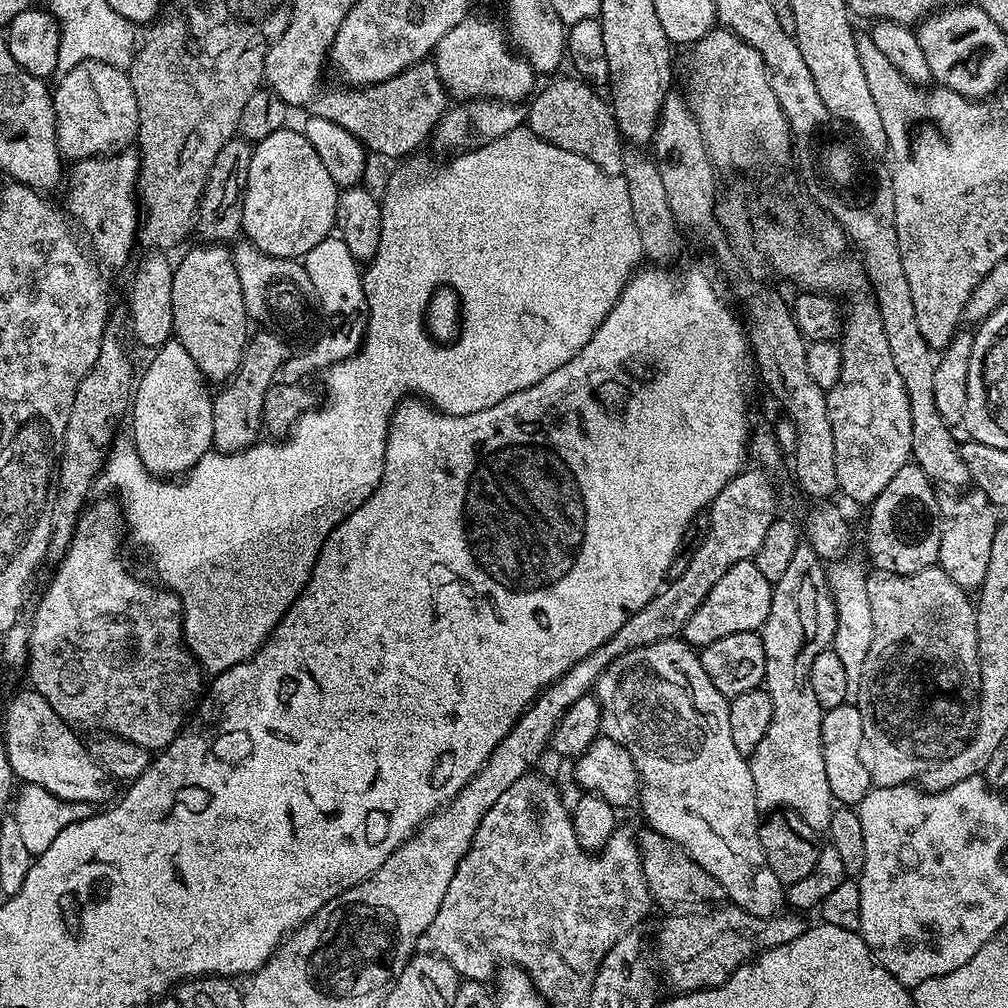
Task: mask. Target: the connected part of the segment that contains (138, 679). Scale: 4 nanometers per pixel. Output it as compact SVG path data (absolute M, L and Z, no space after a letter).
M100 500L97 504L89 503L80 513L76 522L76 534L72 537L68 552L55 565L56 577L49 582L48 589L45 590L44 597L41 598L40 605L36 608L36 617L30 620L32 633L30 634L30 646L28 647L26 673L28 672L29 678L32 679L31 687L38 694L42 694L42 698L46 698L46 702L50 702L52 709L69 724L73 726L81 724L84 728L100 728L96 730L103 730L113 736L120 736L123 740L129 740L143 748L163 750L172 743L175 736L180 735L180 729L184 727L186 717L193 711L194 700L192 704L192 695L200 688L202 669L196 657L185 647L184 622L179 596L167 587L157 586L155 583L153 583L154 585L147 584L146 581L131 576L124 569L124 564L120 561L120 524L122 528L122 516L117 505L113 504L108 500Z

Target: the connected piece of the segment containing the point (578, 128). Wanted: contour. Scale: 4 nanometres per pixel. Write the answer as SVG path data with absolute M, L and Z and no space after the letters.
M579 78L556 80L531 97L526 108L526 127L547 144L570 150L598 166L606 174L619 176L624 171L625 145L616 129L609 105L594 92L585 81Z

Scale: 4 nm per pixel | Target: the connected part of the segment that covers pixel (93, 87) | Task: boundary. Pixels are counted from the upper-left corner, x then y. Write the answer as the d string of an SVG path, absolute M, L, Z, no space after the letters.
M84 60L76 64L69 72L59 77L60 85L54 88L54 107L56 109L56 144L60 148L61 157L68 156L72 162L85 160L111 153L121 146L127 145L128 139L137 135L140 119L138 118L138 102L134 98L134 86L130 86L130 78L123 67L108 64L105 60Z

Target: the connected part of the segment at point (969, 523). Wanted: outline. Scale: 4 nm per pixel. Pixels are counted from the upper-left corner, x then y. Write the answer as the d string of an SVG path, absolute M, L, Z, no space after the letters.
M979 490L951 496L951 491L939 493L940 502L940 558L939 568L965 590L979 589L990 566L990 546L998 523L998 509Z

